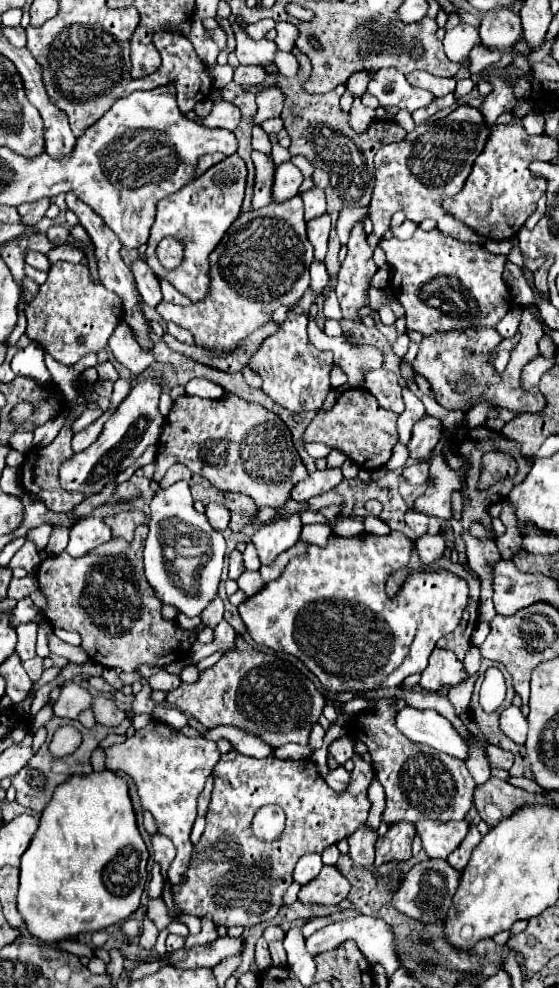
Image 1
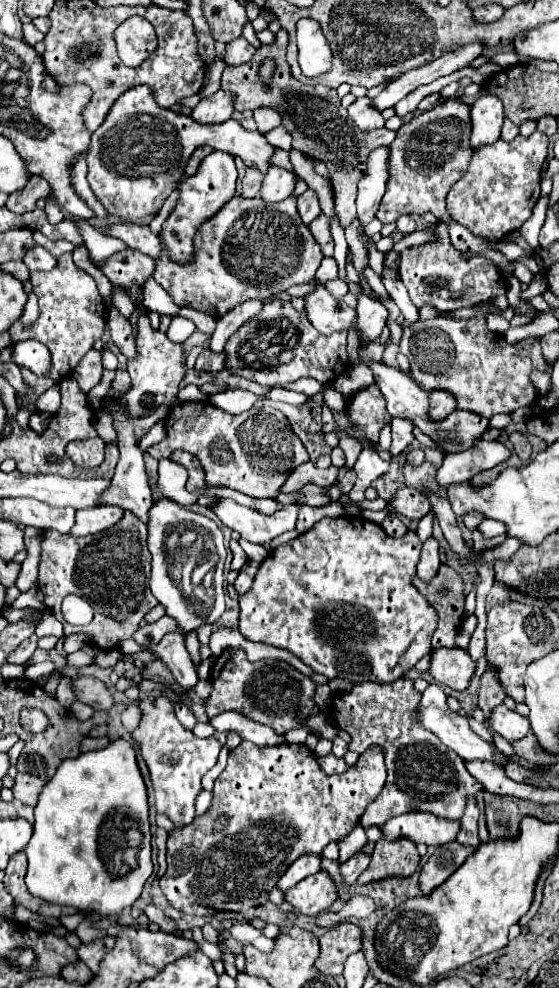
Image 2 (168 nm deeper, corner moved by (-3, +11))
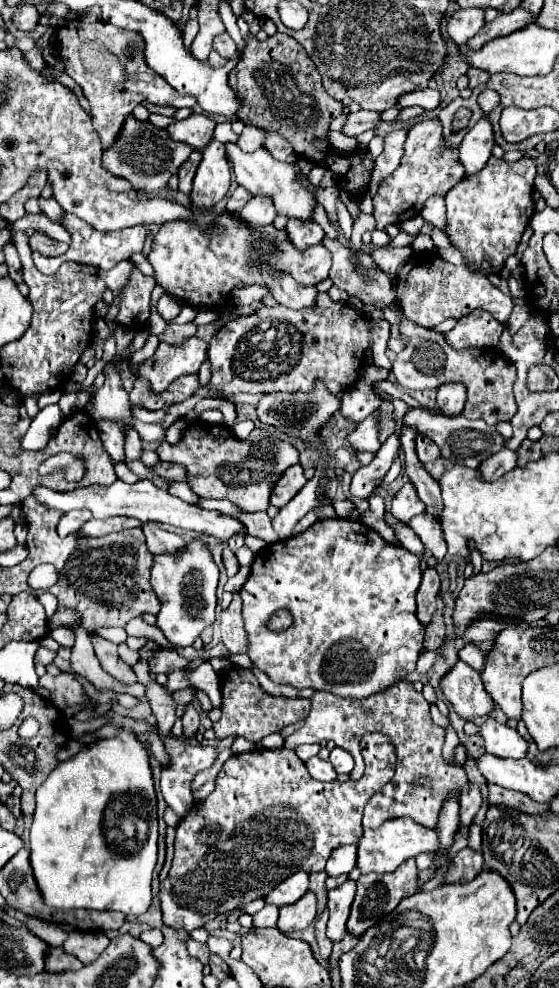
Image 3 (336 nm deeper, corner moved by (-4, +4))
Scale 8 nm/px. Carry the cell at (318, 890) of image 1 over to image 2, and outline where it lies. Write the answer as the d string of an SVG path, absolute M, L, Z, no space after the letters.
M318 871L286 891L286 901L290 901L292 907L304 915L320 915L336 901L336 897L338 887L326 871Z

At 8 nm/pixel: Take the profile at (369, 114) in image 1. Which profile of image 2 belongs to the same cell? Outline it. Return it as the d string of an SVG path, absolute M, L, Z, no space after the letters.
M362 97L362 99L356 99L350 107L348 107L348 115L350 119L364 131L372 131L372 129L380 129L384 127L384 117L382 117L382 111L372 107L372 101L370 97Z

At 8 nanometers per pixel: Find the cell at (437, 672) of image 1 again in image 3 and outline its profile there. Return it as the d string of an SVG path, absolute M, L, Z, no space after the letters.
M457 662L449 674L441 680L441 690L449 700L451 708L463 720L475 720L489 716L495 708L493 698L485 692L481 684L481 676L465 662Z

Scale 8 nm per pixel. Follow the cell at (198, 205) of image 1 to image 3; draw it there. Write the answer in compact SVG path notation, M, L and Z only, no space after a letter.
M211 140L201 154L203 160L197 166L197 174L193 180L191 202L197 208L207 210L227 194L231 184L231 170L225 146L221 142Z

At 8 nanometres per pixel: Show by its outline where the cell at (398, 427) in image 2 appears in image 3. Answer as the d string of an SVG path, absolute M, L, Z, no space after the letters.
M393 434L387 438L387 442L379 448L377 456L373 458L371 464L361 466L355 474L353 474L353 482L351 482L351 494L357 498L369 498L373 494L373 490L381 484L381 480L385 478L385 474L389 472L395 454L401 450L399 446L399 436Z

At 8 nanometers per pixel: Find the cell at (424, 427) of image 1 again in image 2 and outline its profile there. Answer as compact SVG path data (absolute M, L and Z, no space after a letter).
M432 391L430 393L430 419L442 421L456 409L456 399L448 391Z

